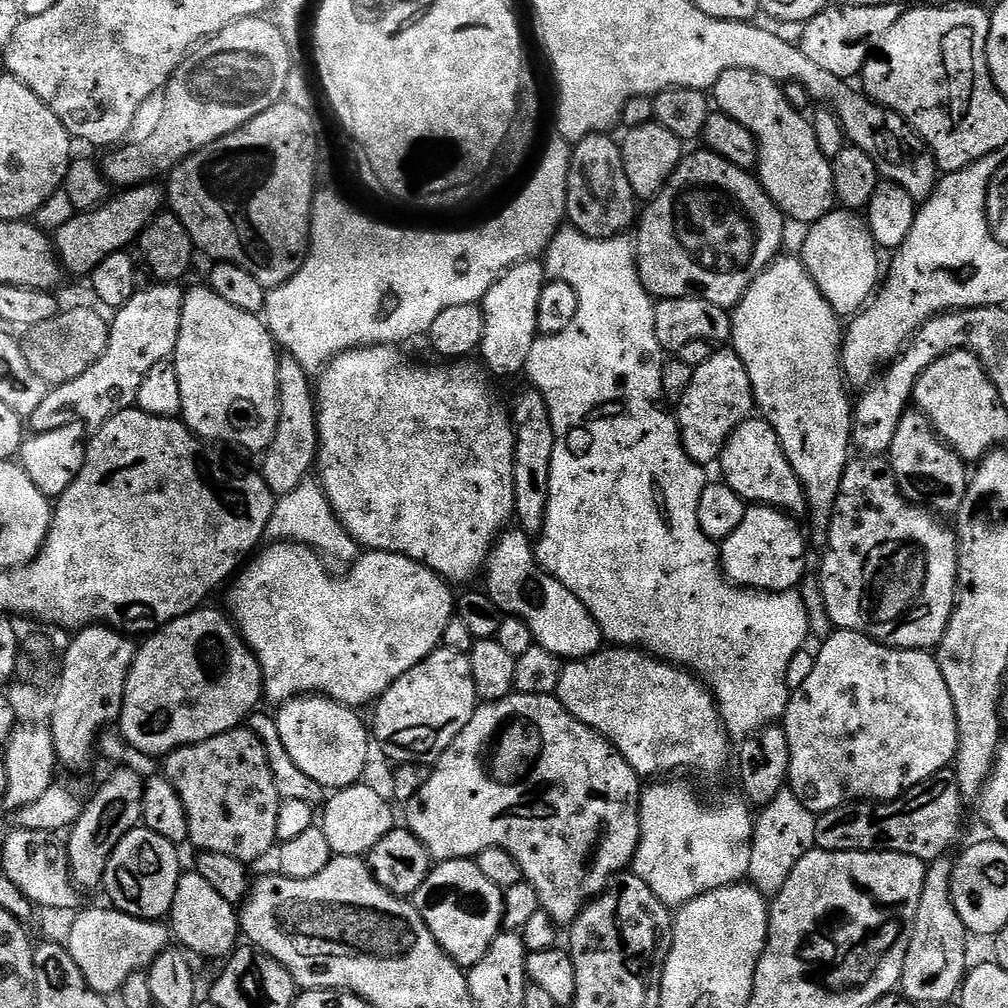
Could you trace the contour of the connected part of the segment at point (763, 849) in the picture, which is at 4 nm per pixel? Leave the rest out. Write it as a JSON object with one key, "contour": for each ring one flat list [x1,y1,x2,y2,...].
{"contour":[[787,786,759,815,755,817,752,829,752,853,747,879,765,898,775,898,782,886,786,886,786,878,790,878,794,866,798,866,800,859,816,847,818,816,806,810,806,806,798,802,798,798]]}

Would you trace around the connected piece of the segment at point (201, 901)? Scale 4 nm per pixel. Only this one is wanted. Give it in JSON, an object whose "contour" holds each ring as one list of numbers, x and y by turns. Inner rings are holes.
{"contour":[[188,870,181,875,178,890,174,894,170,913,170,932,181,949,187,950,193,957,221,956,227,958,237,951,236,939,241,939,240,918,237,909,206,878,199,876,195,870]]}

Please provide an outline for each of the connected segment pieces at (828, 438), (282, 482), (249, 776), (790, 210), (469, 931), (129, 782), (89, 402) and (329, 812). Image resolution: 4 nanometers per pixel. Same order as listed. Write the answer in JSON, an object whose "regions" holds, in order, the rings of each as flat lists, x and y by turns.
{"regions":[[[781,254,768,265,767,270,744,292,744,297,740,303,736,305,731,313,732,318,732,339,731,347,738,354,738,358,742,358,742,362,746,366,746,374,752,383,752,399,755,407,758,409,759,415,768,421,768,425,774,430,774,434,778,438,778,442,782,446,782,450,786,454,786,458,790,462,790,466,794,470,794,474,800,479,800,484,804,488,804,498,806,501,807,511,812,512,812,536,810,532,810,540,821,546,828,543,828,527,832,525,832,515,836,509,836,499,838,498,838,490,842,486,842,474,846,470,850,459,850,449,852,443,852,413,854,411,853,401,848,401,849,389,846,387,846,377,841,371,840,350,842,347,842,324,832,307,828,305,826,300,822,298,820,291,810,278,808,271,804,268,803,259,787,254]],[[284,358,278,366,278,426,270,446,262,454,264,460,258,465,260,477,279,498,298,490,300,484,309,479,308,471,313,471,316,463,316,450,320,439,316,430,316,397,309,373,304,371,296,360]],[[241,726,233,732,197,744,187,744,185,748,175,748,163,757,162,764,163,776,172,783,178,798,182,800,182,806,186,808,188,840,196,850,230,854,230,858,253,862,262,859,271,850,272,844,274,848,281,798,268,765,268,751,251,730]],[[726,70,710,90,710,96,719,111,750,130,756,140,760,184,789,221,811,226,833,211,836,198,833,161,820,153,811,123,803,111,787,101,781,85,757,72]],[[472,858,439,861,416,891,414,907,445,955,465,970,487,954,504,923,504,893,483,876]],[[117,767,117,772,92,797,87,797,84,813,67,833,68,865,72,871,72,883,77,889,99,889,103,885,106,866,118,842,122,842,124,835,141,823,144,780,126,767]],[[152,282,149,285,149,288,141,287,130,302,123,304,113,315,116,317,111,317,108,345,100,360,94,362,86,374,78,374,78,378,70,382,55,385,48,396,42,398,42,406,27,417,27,427,33,433,67,428,77,422,85,429,92,430,109,416,135,405,142,378,146,378,154,366,165,363,175,353,178,330,182,324,185,289,176,282]],[[368,782,333,791,327,797,322,808,322,827,326,834,326,842,330,842,333,856,367,857,368,852,374,850,374,846,378,846,378,842,382,842,386,834,390,834,397,820,392,813,393,805,385,800,368,785]]]}

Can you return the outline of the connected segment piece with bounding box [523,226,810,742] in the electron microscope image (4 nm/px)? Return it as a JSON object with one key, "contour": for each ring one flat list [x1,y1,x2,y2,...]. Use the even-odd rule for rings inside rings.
{"contour":[[564,226,548,244,542,263,548,280,566,282,574,290,574,294,578,294,578,314,574,314,574,322,570,322,570,326,566,326,562,334,537,338,533,342,529,360,525,362,523,369,526,375,528,374,527,383,537,388,548,407,554,432,554,452,550,462,550,484,544,529,538,534,537,540,540,541,535,541,534,544,536,563,580,599,582,606,586,606,586,610,600,628,600,635,605,641,608,640,621,648,646,652,666,664,683,666,699,674,703,683,710,689,716,707,720,710,724,731,729,737,736,739,737,736,737,741,743,742,755,736,761,728,775,725,784,719,784,711,788,708,790,695,788,671,791,670,792,659,799,654,800,647,810,640,804,597,796,590,762,592,741,590,733,586,722,573,717,545,710,538,706,538,706,534,702,534,698,526,698,498,702,498,702,490,706,483,705,469,695,464,681,446,680,425,677,424,675,415,667,407,660,408,664,394,662,370,666,363,666,356,654,330,656,309,653,297,649,296,648,291,642,286,640,269,636,267,636,246,633,237,625,234,610,240,594,240,582,235,577,228]]}

